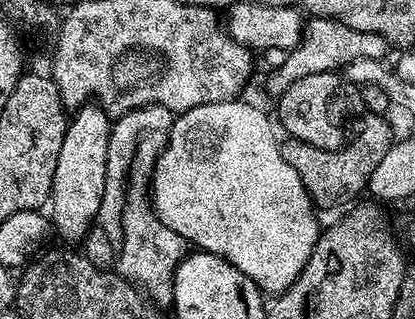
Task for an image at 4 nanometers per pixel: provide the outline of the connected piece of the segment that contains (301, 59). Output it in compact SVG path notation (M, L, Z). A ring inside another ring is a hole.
M311 18L305 24L301 43L289 52L283 58L286 60L267 77L266 91L271 97L280 96L288 89L288 85L300 81L300 77L308 77L312 73L338 71L360 57L385 60L386 50L388 50L386 39L376 33L364 33L360 29L352 29L335 19Z

